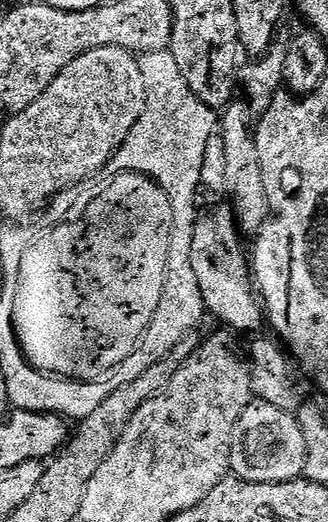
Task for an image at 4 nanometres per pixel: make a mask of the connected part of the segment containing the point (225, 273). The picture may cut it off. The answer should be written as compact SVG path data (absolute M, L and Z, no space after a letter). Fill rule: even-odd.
M223 204L224 206L212 206L209 210L201 209L196 216L196 223L194 224L194 240L193 240L193 248L191 249L191 257L192 268L193 268L193 276L196 278L196 286L201 289L201 294L204 297L204 309L207 311L209 315L212 314L217 318L220 322L225 322L226 325L229 326L232 330L241 330L244 334L250 334L249 336L255 335L257 332L255 330L260 330L263 326L266 326L266 314L262 309L261 303L258 301L257 295L254 293L254 278L250 273L250 258L246 253L246 246L244 250L244 246L240 243L240 238L242 239L242 231L236 221L236 213L232 210L231 205Z

